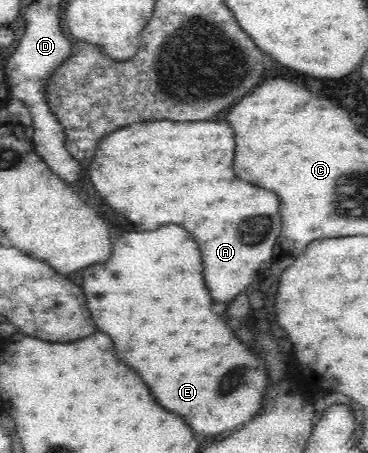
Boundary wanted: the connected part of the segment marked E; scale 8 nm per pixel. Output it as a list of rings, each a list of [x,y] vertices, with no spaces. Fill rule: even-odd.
[[[166,225],[156,231],[132,231],[122,235],[106,263],[86,269],[81,287],[88,295],[88,309],[98,329],[114,339],[118,359],[148,383],[160,405],[182,415],[194,433],[218,435],[246,423],[260,411],[260,399],[264,399],[264,387],[268,387],[270,373],[266,371],[268,365],[264,359],[256,359],[256,355],[228,331],[228,323],[224,323],[222,315],[212,311],[212,299],[202,269],[196,239],[192,239],[180,225]],[[230,373],[232,391],[224,389],[224,381]]]

